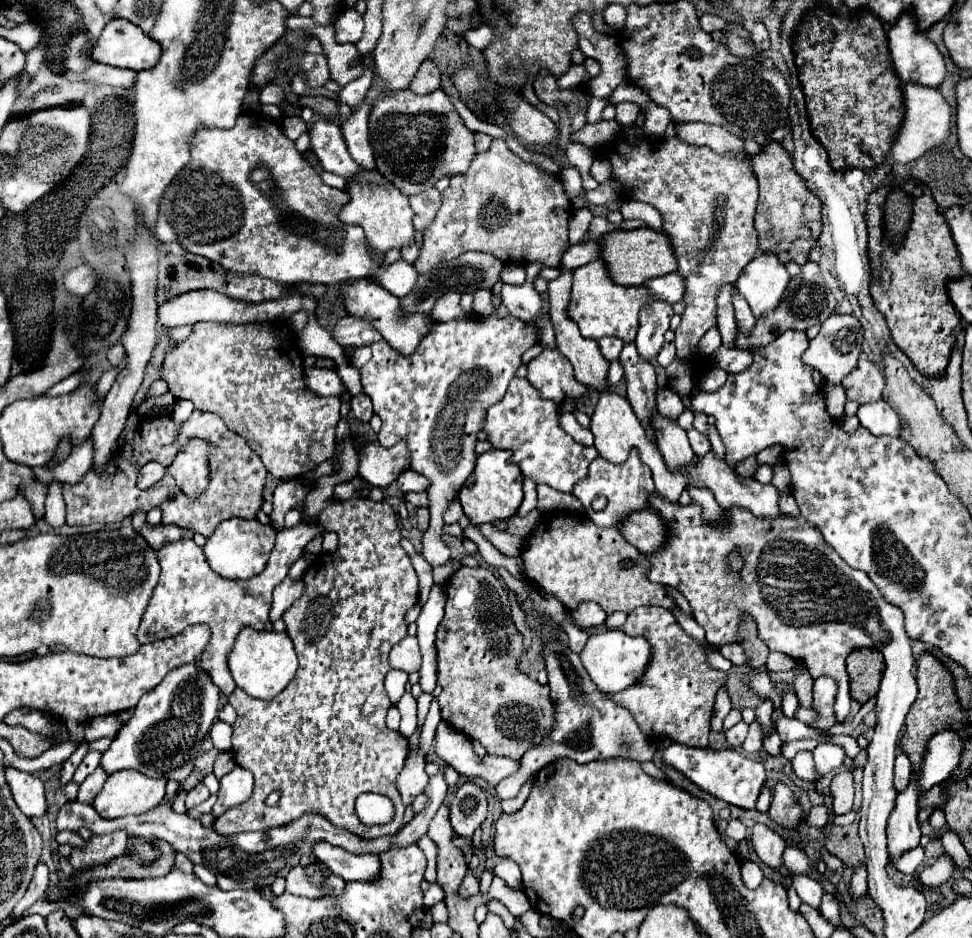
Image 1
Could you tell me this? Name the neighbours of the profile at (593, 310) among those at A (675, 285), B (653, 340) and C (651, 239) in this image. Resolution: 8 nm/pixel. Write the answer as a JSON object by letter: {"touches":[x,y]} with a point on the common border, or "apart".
{"A":{"touches":[651,291]},"B":{"touches":[638,318]},"C":{"touches":[614,280]}}

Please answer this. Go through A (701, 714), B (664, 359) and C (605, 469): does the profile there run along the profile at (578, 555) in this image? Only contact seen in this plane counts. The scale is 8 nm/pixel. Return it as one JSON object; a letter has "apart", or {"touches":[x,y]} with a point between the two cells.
{"A":{"touches":[649,605]},"B":"apart","C":{"touches":[596,524]}}

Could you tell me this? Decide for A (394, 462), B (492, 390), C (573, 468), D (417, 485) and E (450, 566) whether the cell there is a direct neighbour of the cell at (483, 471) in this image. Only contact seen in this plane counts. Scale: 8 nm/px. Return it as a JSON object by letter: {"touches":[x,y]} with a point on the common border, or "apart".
{"A":"apart","B":{"touches":[467,477]},"C":{"touches":[512,459]},"D":"apart","E":"apart"}

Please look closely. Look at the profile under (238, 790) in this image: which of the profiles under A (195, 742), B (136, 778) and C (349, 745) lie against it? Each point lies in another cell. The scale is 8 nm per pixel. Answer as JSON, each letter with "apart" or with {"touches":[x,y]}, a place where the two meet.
{"A":"apart","B":"apart","C":{"touches":[250,794]}}

